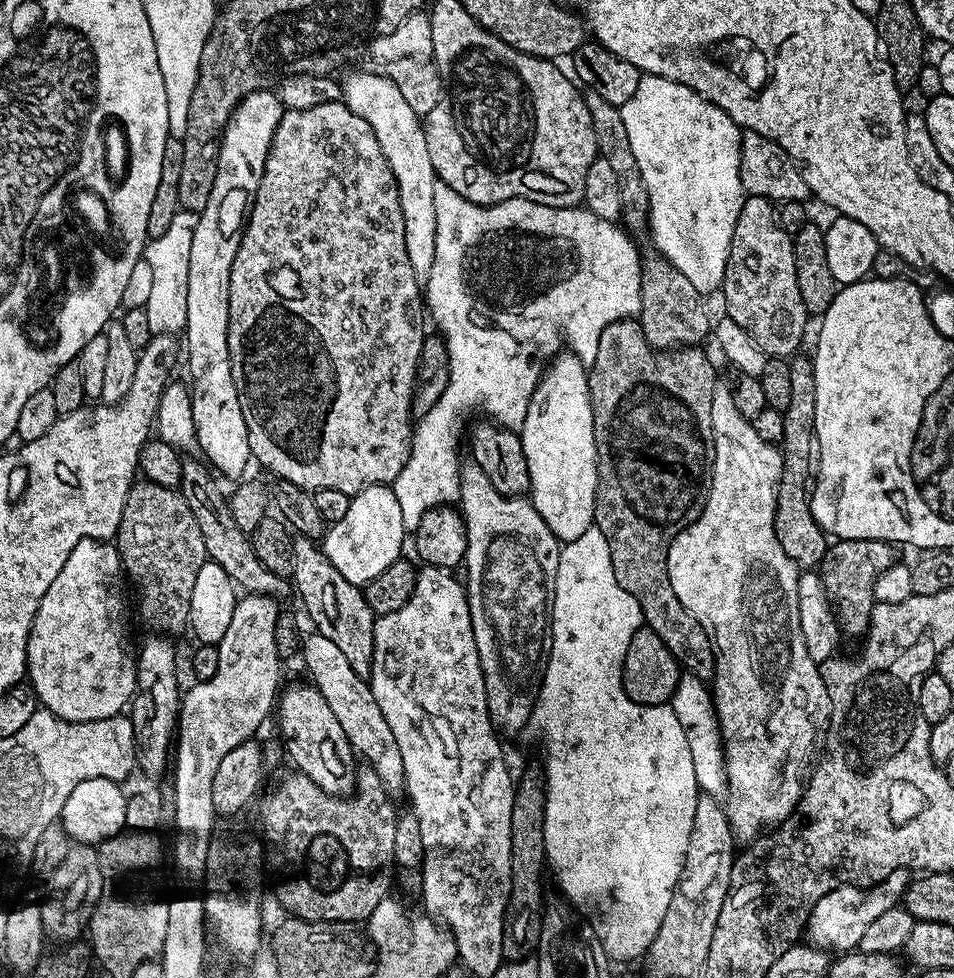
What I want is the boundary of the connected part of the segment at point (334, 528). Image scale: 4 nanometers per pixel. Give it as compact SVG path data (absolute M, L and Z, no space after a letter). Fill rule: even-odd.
M386 484L366 486L352 496L346 515L338 522L328 524L322 536L322 549L326 558L351 584L366 585L386 566L401 559L406 531L402 524L401 507L395 497L395 490Z

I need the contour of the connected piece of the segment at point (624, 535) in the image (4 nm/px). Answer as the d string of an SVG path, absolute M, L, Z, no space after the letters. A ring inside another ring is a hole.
M635 319L619 320L608 324L606 330L602 330L602 338L598 338L598 354L594 354L594 362L590 366L588 374L588 389L590 390L590 406L594 420L594 446L596 447L596 465L598 466L598 486L594 498L594 526L606 534L606 542L610 546L610 562L614 566L614 578L618 578L618 586L638 602L638 606L644 615L644 624L666 642L666 646L674 654L674 658L680 663L681 669L687 675L696 676L699 680L708 682L716 675L716 651L712 649L712 640L706 634L706 630L692 615L684 609L682 602L678 602L678 594L670 586L670 574L668 573L668 551L672 545L672 539L684 528L695 522L700 516L700 509L706 495L706 481L710 476L710 461L712 459L712 419L710 418L710 406L714 398L714 390L718 383L716 368L708 361L705 349L700 346L689 346L675 350L657 350L652 348L644 337L643 330Z

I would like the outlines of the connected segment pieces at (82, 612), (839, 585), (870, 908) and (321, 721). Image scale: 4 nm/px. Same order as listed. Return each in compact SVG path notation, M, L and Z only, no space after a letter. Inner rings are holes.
M83 540L78 542L78 546L74 546L70 558L66 558L66 566L62 566L62 570L58 570L58 578L54 578L54 582L50 582L50 590L46 590L46 594L38 606L38 614L32 623L32 633L28 639L28 670L26 676L29 681L32 679L30 687L35 692L37 701L47 711L54 713L55 716L61 716L64 720L73 720L74 722L105 720L111 716L121 715L131 705L137 692L137 657L133 650L131 652L128 649L128 632L124 629L124 584L126 588L126 580L122 575L120 552L115 543L107 540Z
M836 540L829 543L828 552L824 555L824 561L820 563L818 571L824 589L834 601L840 631L845 637L860 638L867 633L874 607L872 587L882 570L897 563L896 552L897 545L890 544L887 540Z
M905 869L894 870L882 883L872 884L868 888L857 888L854 884L844 884L840 888L830 890L812 908L806 925L806 936L815 947L843 954L859 949L862 933L886 910L897 907L901 903L904 892L910 883L910 876Z
M311 683L296 684L293 688L286 687L278 696L278 714L280 712L280 736L283 751L286 756L293 760L295 767L302 773L306 774L306 778L310 778L310 782L314 782L314 786L322 786L322 790L326 790L326 794L331 796L346 796L355 789L356 773L358 771L358 757L352 748L352 743L346 738L346 730L342 730L338 718L334 718L334 710L330 710L330 706L326 706L326 698L322 698L322 694Z

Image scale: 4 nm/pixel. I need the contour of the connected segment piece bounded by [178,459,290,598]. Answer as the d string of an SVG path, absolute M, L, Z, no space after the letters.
M197 460L183 461L178 491L186 498L186 506L190 506L190 511L198 521L198 530L202 530L202 542L206 542L208 560L222 566L222 570L226 570L226 574L241 593L282 598L290 592L289 581L283 576L276 576L270 570L266 570L266 566L258 562L258 554L254 554L249 533L238 530L238 526L234 523L228 506L228 496L220 489L221 481L209 467Z

